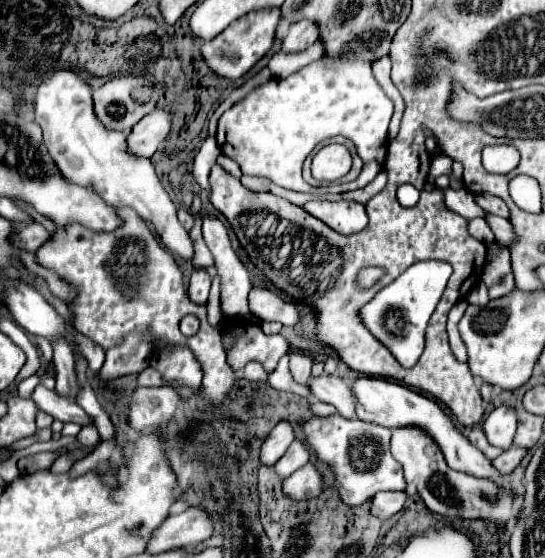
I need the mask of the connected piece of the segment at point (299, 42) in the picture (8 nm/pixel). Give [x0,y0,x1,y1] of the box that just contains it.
[283,20,319,50]

